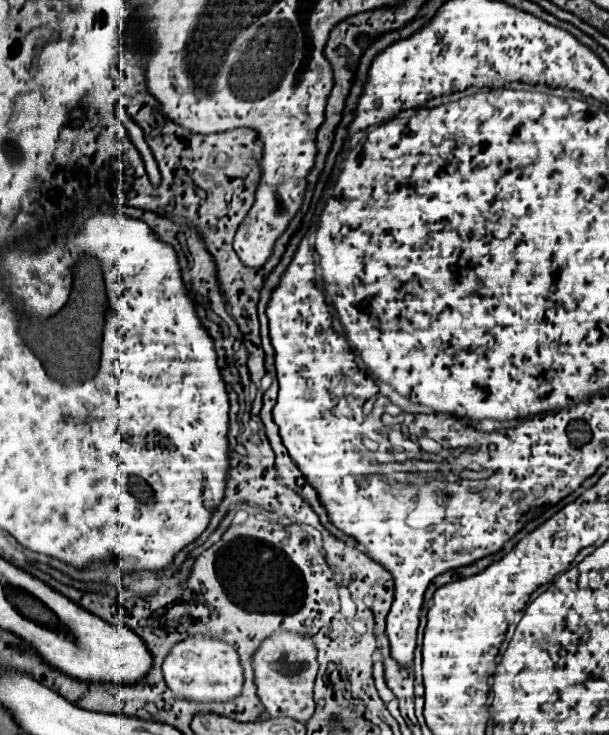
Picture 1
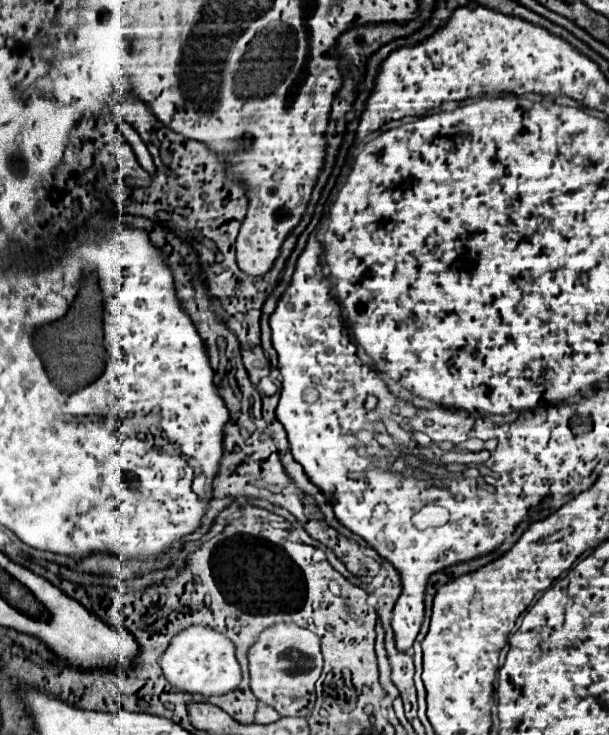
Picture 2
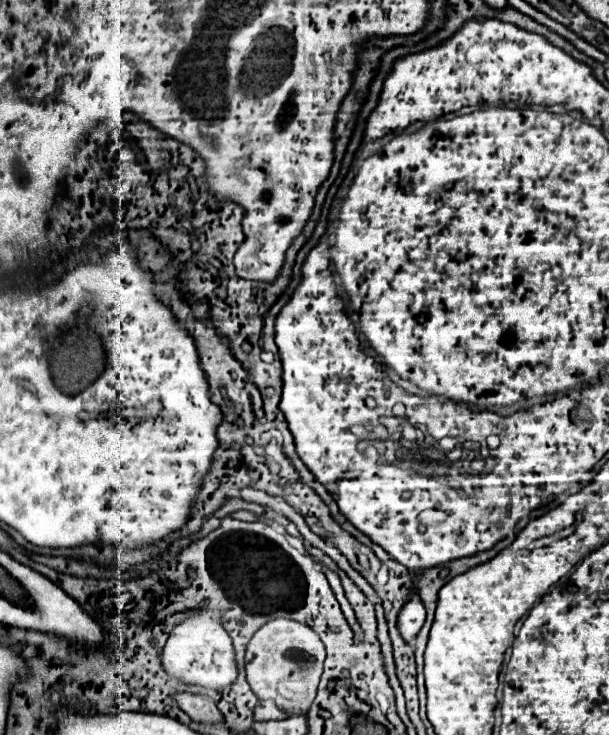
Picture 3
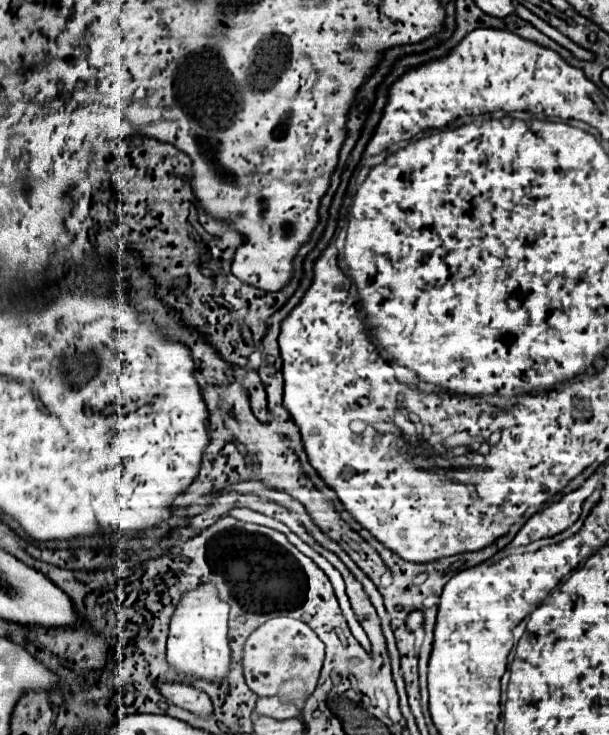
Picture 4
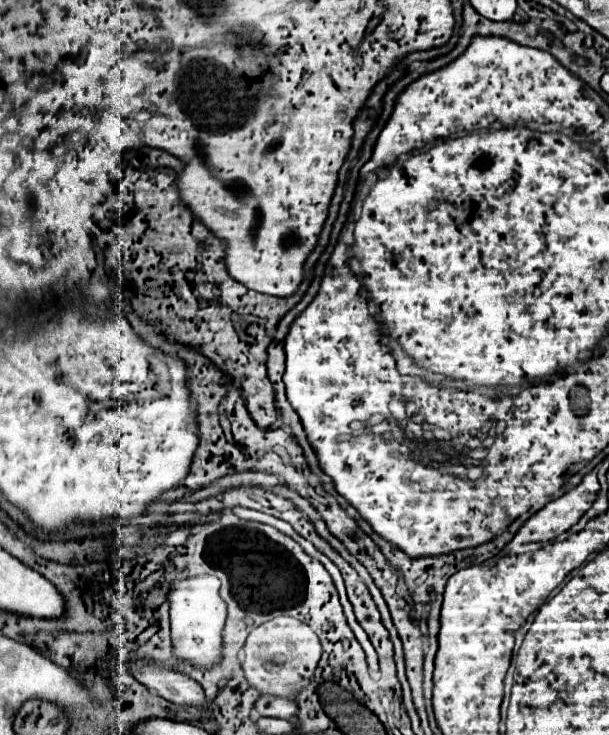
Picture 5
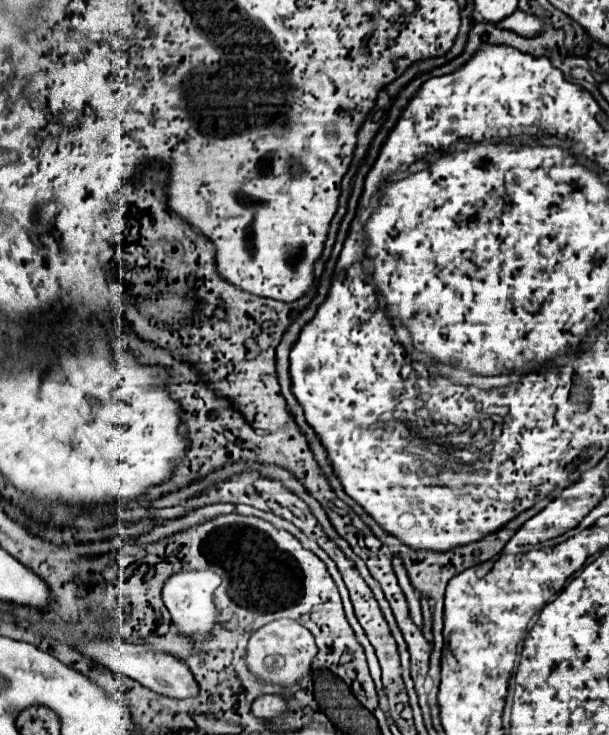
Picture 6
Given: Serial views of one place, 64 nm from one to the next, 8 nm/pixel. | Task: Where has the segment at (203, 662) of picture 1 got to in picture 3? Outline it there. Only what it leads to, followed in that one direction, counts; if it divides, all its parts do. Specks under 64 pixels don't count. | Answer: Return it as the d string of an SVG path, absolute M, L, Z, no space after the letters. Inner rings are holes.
M216 612L188 614L186 620L172 630L166 642L162 652L162 666L170 678L180 680L184 684L194 684L212 690L222 690L232 686L238 678L238 668L236 668L232 638L220 624L220 614Z

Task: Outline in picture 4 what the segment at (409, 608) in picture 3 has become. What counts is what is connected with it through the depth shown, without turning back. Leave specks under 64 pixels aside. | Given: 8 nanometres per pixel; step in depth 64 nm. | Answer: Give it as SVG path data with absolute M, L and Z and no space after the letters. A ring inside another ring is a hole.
M412 610L412 612L408 614L408 618L406 618L406 628L408 628L410 632L414 632L414 630L418 630L418 628L422 626L422 622L424 622L422 610Z

